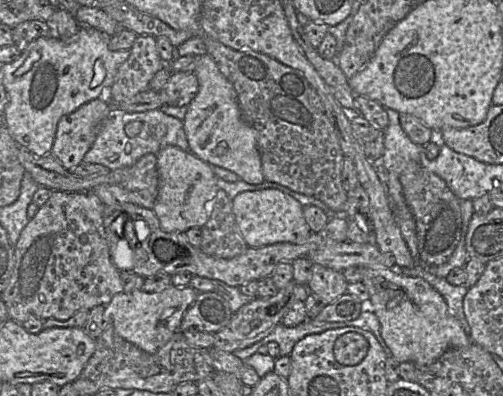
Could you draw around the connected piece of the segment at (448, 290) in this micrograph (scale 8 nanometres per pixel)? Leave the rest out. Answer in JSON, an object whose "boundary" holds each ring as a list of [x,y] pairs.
{"boundary":[[[395,264],[390,269],[394,272],[401,272],[403,275],[409,277],[422,278],[434,287],[445,299],[450,314],[452,314],[459,321],[460,325],[464,329],[464,332],[469,336],[470,326],[466,320],[463,309],[464,296],[468,291],[466,286],[453,286],[448,283],[445,278],[440,278],[429,273],[418,264],[409,268],[399,268],[399,266]]]}

